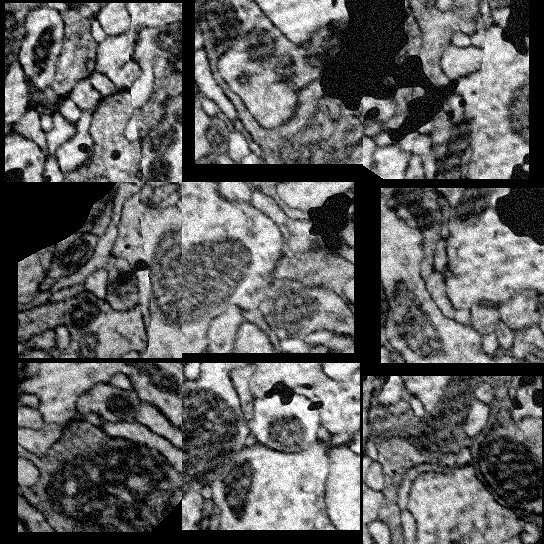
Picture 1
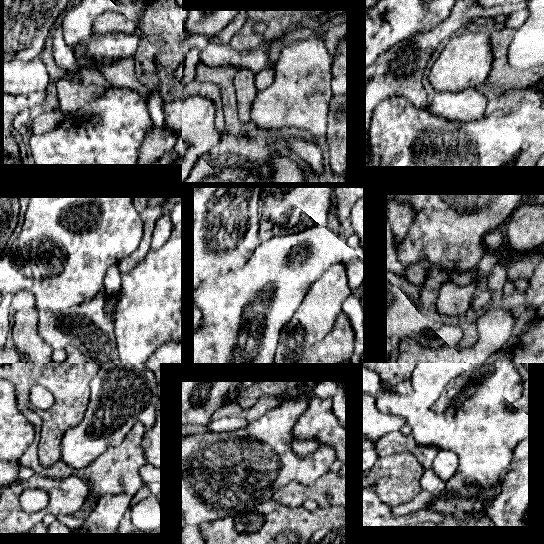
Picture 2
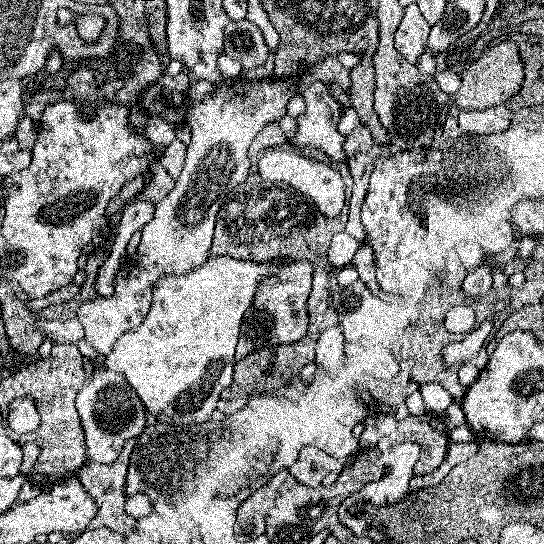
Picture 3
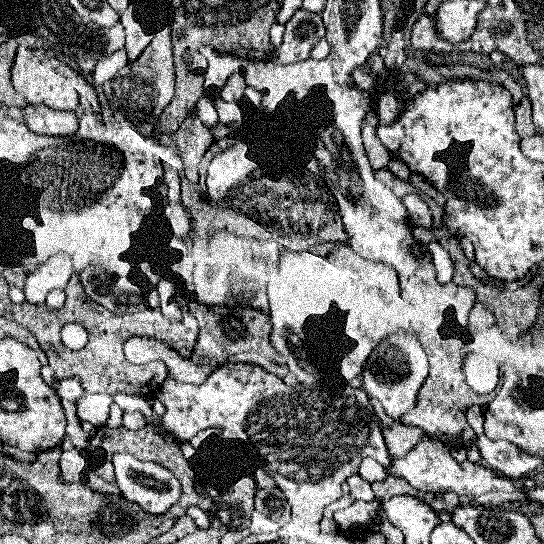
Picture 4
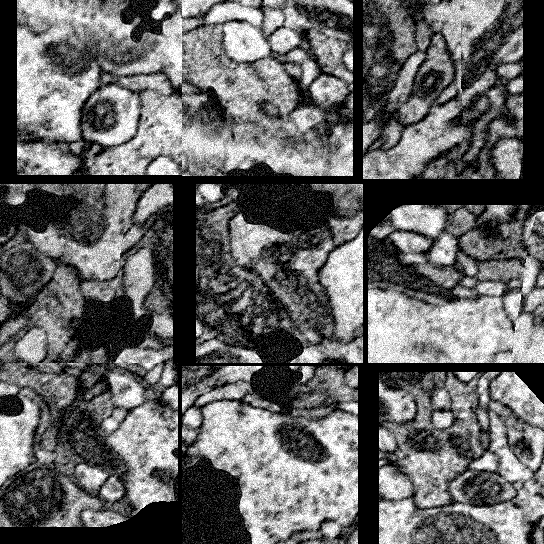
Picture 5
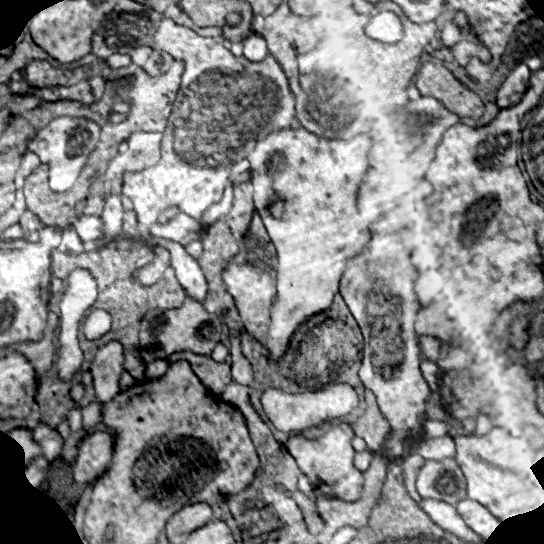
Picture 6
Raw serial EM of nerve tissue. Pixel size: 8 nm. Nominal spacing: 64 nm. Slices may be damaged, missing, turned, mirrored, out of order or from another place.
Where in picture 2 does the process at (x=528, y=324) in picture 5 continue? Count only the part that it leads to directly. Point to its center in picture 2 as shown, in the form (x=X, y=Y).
(x=416, y=275)

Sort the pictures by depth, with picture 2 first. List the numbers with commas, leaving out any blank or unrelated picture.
2, 6, 3, 4, 1, 5

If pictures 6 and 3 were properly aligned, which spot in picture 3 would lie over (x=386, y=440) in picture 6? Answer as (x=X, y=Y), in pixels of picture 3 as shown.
(x=260, y=107)

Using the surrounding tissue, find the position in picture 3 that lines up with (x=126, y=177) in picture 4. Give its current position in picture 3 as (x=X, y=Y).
(x=403, y=208)

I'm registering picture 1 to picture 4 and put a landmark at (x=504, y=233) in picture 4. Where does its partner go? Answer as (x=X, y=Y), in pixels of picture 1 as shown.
(x=448, y=509)

